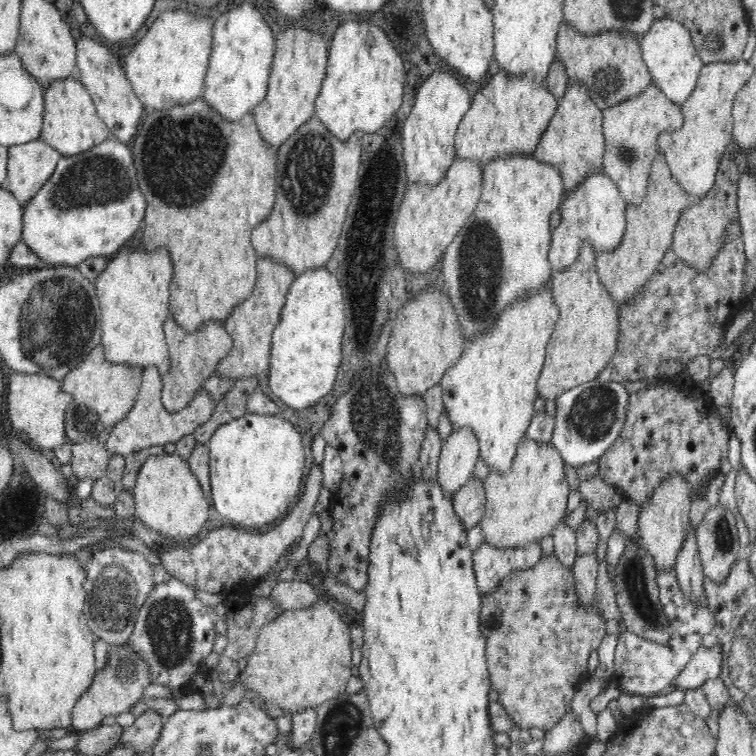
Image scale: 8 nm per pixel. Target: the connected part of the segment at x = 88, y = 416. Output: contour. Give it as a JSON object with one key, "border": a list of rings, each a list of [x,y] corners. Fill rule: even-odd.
{"border":[[[102,344],[96,346],[82,362],[78,363],[62,380],[62,386],[72,395],[72,406],[66,411],[66,437],[70,444],[86,438],[103,436],[120,423],[136,402],[143,369],[108,362]]]}

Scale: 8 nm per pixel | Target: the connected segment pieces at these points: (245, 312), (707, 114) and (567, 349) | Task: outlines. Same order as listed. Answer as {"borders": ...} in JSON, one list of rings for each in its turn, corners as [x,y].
{"borders":[[[[272,258],[258,260],[258,278],[252,296],[244,304],[234,307],[232,314],[225,321],[225,329],[232,337],[233,348],[217,366],[219,378],[231,378],[236,381],[255,376],[259,379],[268,373],[272,332],[280,321],[286,296],[295,278],[294,270],[288,268],[283,262],[276,262]]],[[[740,59],[737,63],[703,64],[696,88],[681,106],[683,122],[678,130],[664,131],[657,148],[664,155],[672,176],[687,191],[689,198],[698,200],[714,186],[721,155],[728,148],[733,131],[731,115],[734,96],[752,77],[753,66]]],[[[582,242],[580,254],[576,256],[574,263],[566,266],[564,270],[554,271],[551,275],[552,297],[556,299],[556,307],[560,310],[560,316],[549,338],[549,344],[545,351],[545,362],[537,382],[537,392],[541,398],[554,400],[574,388],[598,378],[601,370],[612,361],[617,350],[619,340],[619,308],[612,301],[611,292],[600,282],[596,270],[596,252],[591,249],[590,242]]]]}

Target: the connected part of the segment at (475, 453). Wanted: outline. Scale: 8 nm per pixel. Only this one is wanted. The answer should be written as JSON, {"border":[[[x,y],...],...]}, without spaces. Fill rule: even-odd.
{"border":[[[468,427],[453,430],[442,443],[436,479],[452,498],[473,474],[479,454],[479,438]]]}

